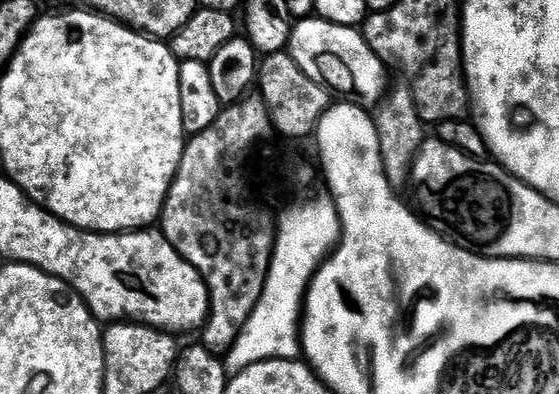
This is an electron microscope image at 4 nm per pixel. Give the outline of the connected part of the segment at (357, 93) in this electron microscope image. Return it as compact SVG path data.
M319 18L297 21L290 30L288 51L296 66L300 66L300 70L304 70L308 78L321 81L335 97L341 98L345 103L374 110L383 103L387 95L388 69L382 59L370 49L365 35L357 27L336 25Z

